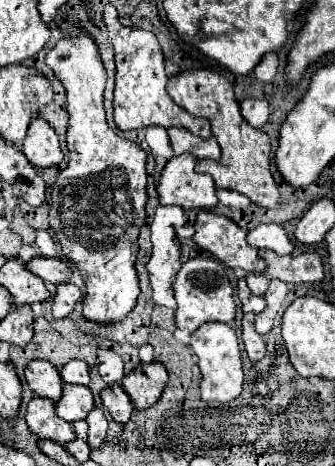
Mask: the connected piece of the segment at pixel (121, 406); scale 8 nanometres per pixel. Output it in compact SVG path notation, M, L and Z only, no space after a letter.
M113 383L113 385L105 387L101 391L101 399L103 399L105 409L109 411L109 415L117 423L127 423L129 421L131 411L133 411L133 405L131 405L131 399L127 397L125 389L119 383Z

